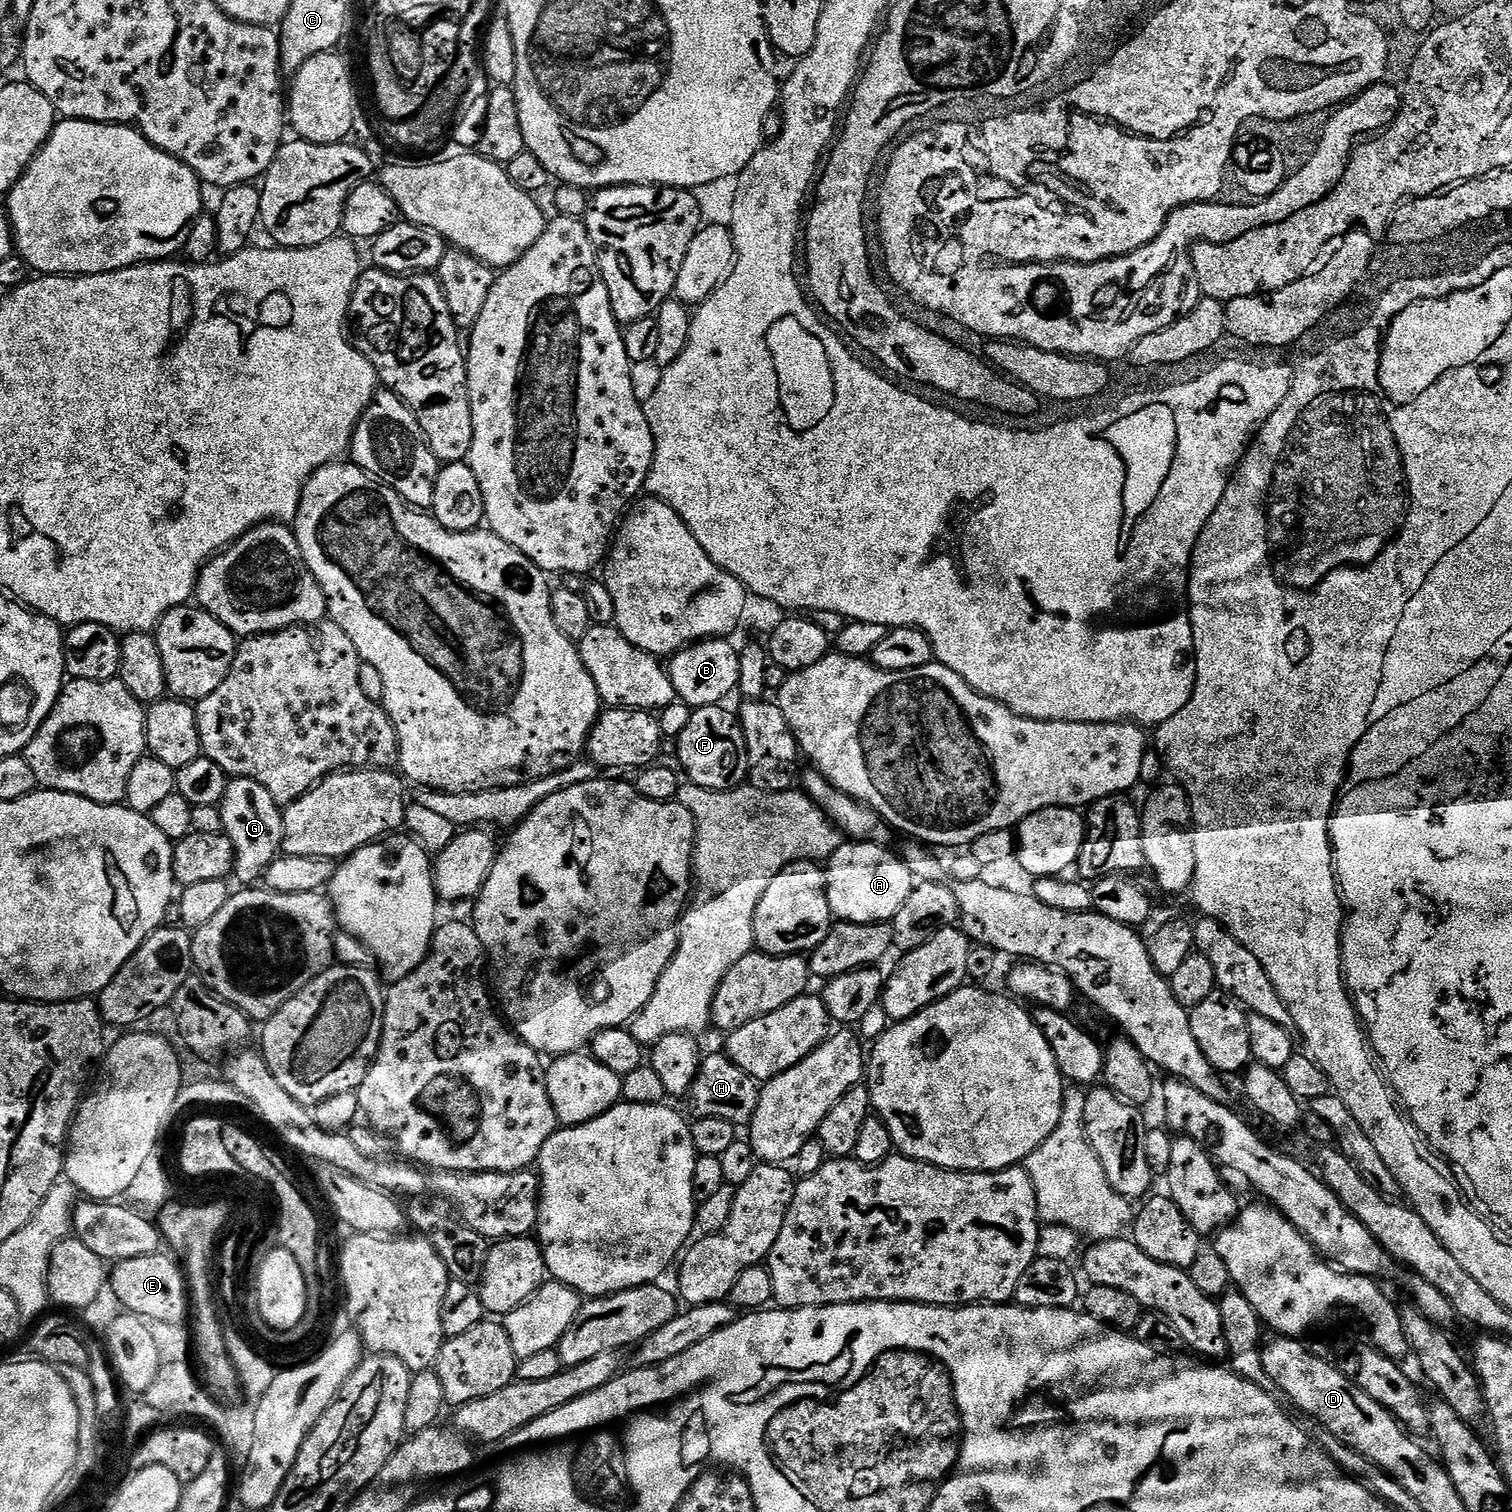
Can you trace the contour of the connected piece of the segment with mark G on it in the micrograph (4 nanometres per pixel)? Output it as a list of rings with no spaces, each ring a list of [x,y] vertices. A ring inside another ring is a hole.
[[[250,778],[229,779],[225,796],[220,800],[220,813],[224,823],[223,833],[230,838],[230,842],[236,847],[236,867],[234,869],[235,879],[241,880],[241,885],[252,886],[263,877],[264,872],[281,855],[284,843],[284,814],[281,805],[274,802],[270,790]]]

